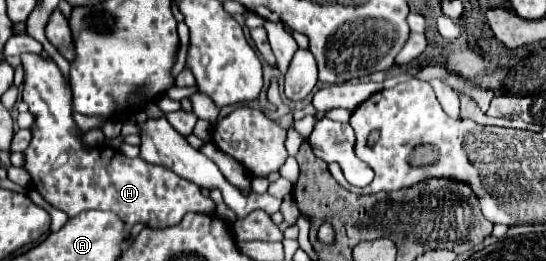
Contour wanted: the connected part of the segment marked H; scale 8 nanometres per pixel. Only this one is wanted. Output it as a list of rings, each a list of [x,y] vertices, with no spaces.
[[[23,54],[25,66],[25,84],[23,84],[23,102],[29,106],[35,122],[31,126],[31,142],[23,152],[23,168],[31,176],[31,186],[57,210],[65,212],[69,218],[85,210],[109,210],[115,212],[127,226],[147,224],[149,228],[167,228],[179,224],[187,212],[215,212],[217,204],[209,196],[201,194],[201,188],[179,178],[175,172],[161,166],[147,166],[141,158],[127,158],[119,150],[107,146],[89,148],[83,144],[83,132],[73,120],[73,98],[69,80],[61,74],[53,60],[43,60],[39,54]]]

